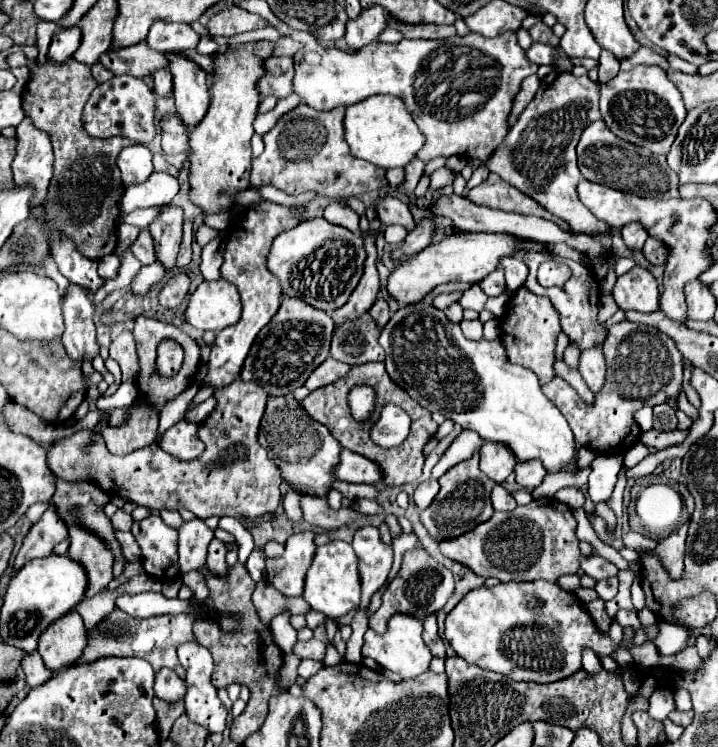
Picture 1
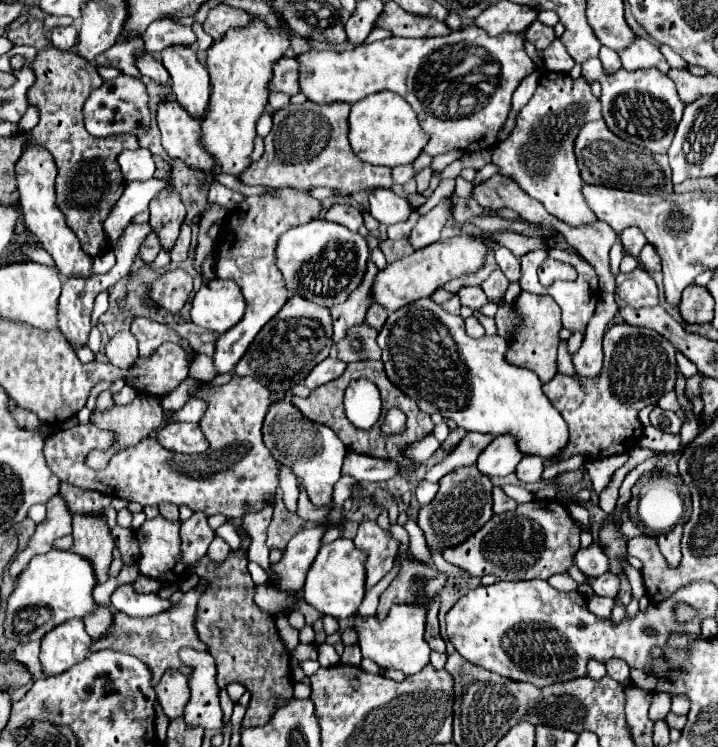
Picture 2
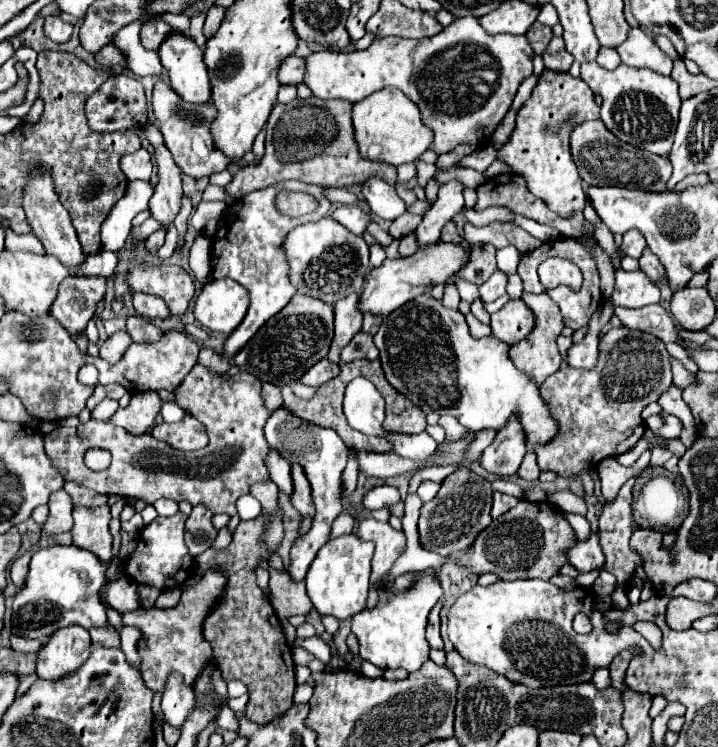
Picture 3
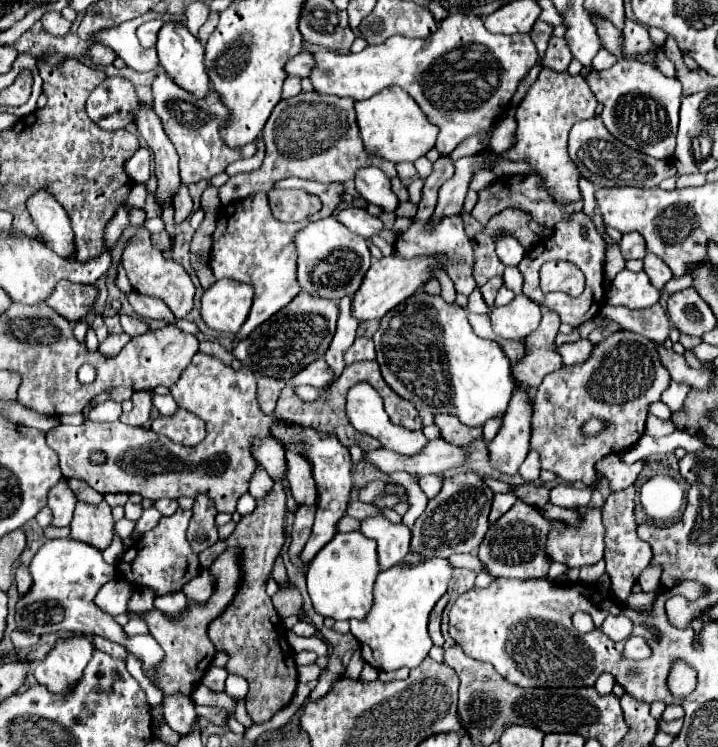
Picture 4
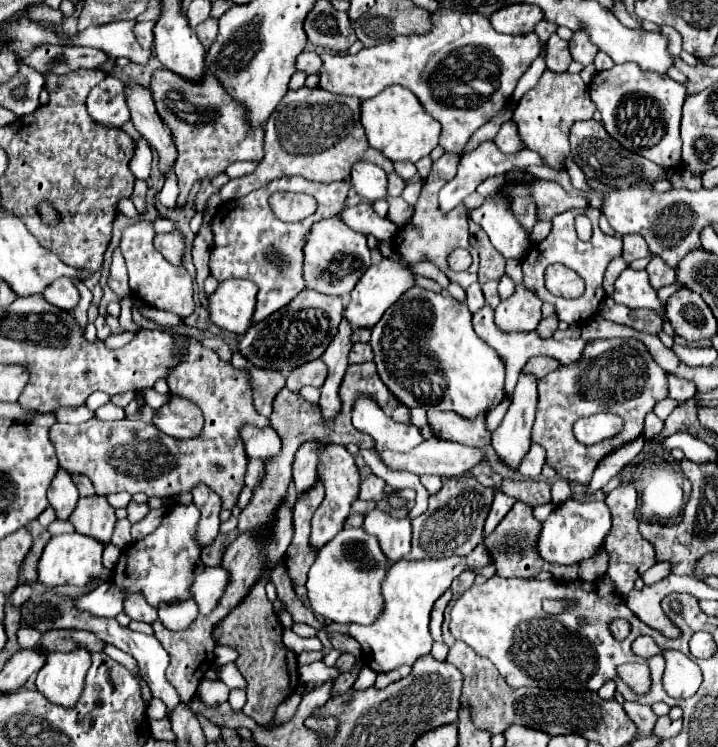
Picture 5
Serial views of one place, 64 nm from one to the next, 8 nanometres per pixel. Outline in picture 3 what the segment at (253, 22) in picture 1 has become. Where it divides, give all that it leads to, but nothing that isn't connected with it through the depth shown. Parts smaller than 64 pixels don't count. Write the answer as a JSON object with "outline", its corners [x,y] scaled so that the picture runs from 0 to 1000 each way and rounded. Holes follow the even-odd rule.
{"outline":[[[295,8],[290,13],[287,29],[284,29],[284,48],[287,51],[295,51],[301,46],[301,40],[304,40],[304,35],[309,29],[309,21],[312,21],[312,11],[306,11],[306,8]]]}

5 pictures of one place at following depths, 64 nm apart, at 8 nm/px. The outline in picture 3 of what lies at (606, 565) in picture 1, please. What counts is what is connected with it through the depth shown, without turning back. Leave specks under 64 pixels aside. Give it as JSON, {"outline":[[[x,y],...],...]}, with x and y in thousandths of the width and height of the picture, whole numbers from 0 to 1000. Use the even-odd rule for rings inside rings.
{"outline":[[[825,712],[819,723],[802,723],[802,728],[786,736],[791,755],[797,755],[805,766],[836,763],[841,758],[841,739],[833,726],[833,712]]]}

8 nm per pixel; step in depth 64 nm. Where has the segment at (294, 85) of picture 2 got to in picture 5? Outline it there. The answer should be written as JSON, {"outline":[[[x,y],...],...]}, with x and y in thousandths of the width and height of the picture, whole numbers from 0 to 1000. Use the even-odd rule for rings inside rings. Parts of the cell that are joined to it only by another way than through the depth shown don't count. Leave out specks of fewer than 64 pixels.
{"outline":[[[421,70],[412,80],[412,91],[426,99],[440,99],[446,94],[446,86],[448,86],[448,80],[440,70]]]}

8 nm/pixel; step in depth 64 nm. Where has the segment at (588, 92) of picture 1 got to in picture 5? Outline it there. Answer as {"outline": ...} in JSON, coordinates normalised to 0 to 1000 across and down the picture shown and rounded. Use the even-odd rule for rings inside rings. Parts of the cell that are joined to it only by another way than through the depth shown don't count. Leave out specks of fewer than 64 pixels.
{"outline":[[[758,94],[758,99],[752,102],[749,112],[735,120],[727,134],[721,137],[713,161],[721,169],[724,185],[730,187],[735,201],[747,201],[766,225],[783,228],[783,214],[786,209],[791,209],[794,203],[794,193],[791,193],[791,174],[802,161],[822,161],[827,153],[830,142],[822,134],[819,118],[811,110],[808,99],[794,99],[794,96],[769,96],[769,94]]]}

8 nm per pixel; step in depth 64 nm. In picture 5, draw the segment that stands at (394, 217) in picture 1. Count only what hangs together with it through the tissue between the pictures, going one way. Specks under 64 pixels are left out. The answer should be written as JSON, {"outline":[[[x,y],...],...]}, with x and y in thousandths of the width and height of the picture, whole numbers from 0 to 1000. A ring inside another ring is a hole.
{"outline":[[[496,217],[490,222],[490,249],[496,252],[496,257],[513,268],[513,270],[524,270],[524,268],[538,268],[538,233],[532,230],[532,225],[526,225],[518,217]]]}

